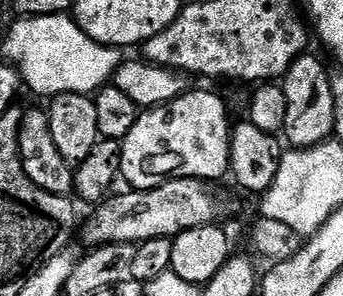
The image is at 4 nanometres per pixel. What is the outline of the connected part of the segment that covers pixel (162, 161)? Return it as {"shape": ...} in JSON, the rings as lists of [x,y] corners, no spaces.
{"shape":[[[188,90],[178,95],[171,103],[160,107],[144,110],[139,120],[129,129],[129,133],[121,140],[122,182],[127,182],[128,188],[136,191],[148,191],[159,187],[169,179],[202,179],[212,181],[228,174],[231,166],[231,132],[232,124],[227,124],[227,107],[219,95],[211,91]]]}

